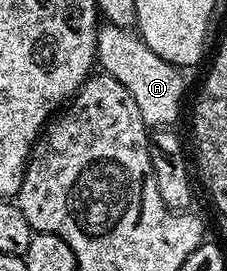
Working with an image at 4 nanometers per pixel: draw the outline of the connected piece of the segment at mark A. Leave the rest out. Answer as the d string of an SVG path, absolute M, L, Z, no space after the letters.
M102 24L97 30L96 64L127 87L131 99L135 99L139 106L139 115L143 115L146 126L167 127L174 124L185 93L182 72L166 60L159 59L159 55L146 47L140 36L134 35L128 28Z

